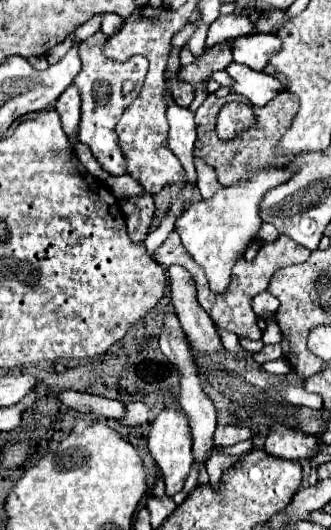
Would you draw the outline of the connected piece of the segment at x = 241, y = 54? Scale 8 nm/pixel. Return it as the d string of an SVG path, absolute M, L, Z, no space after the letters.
M258 33L258 35L246 35L230 41L232 55L236 63L248 65L254 71L264 71L268 65L268 57L280 51L280 37L270 33Z

